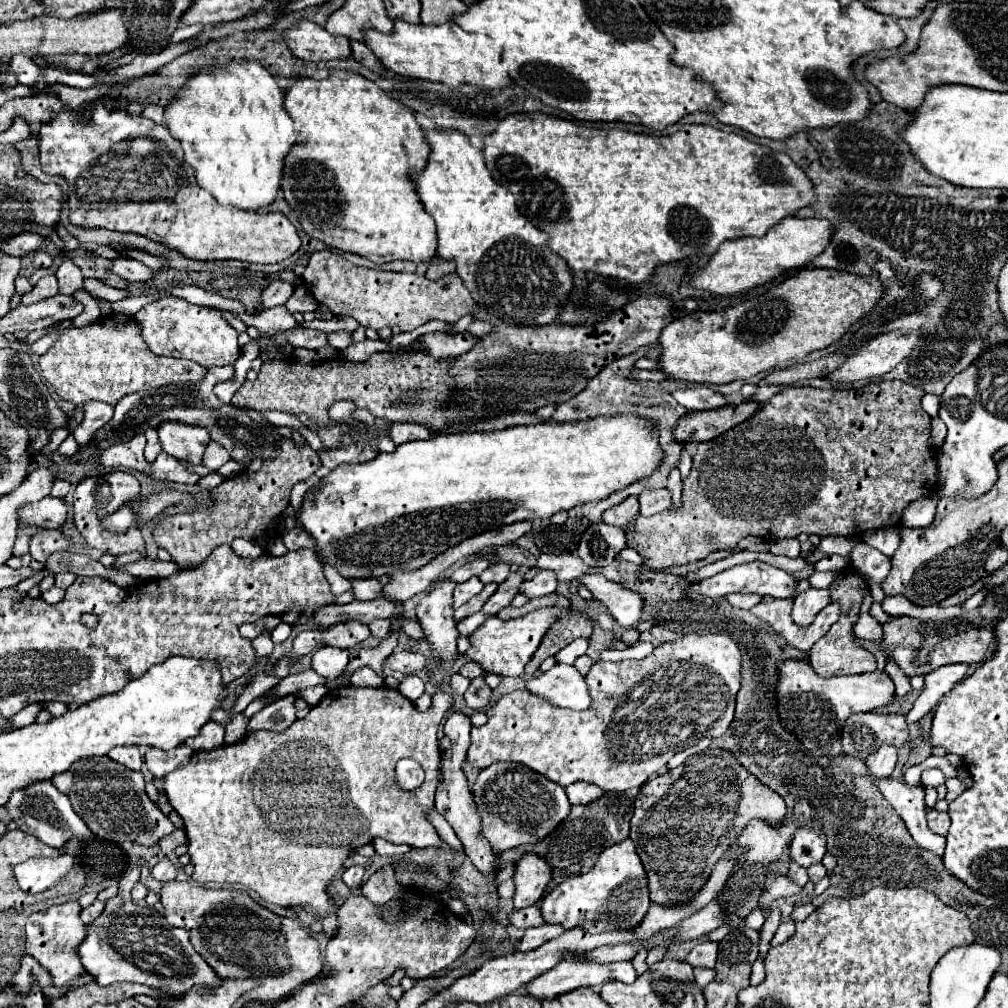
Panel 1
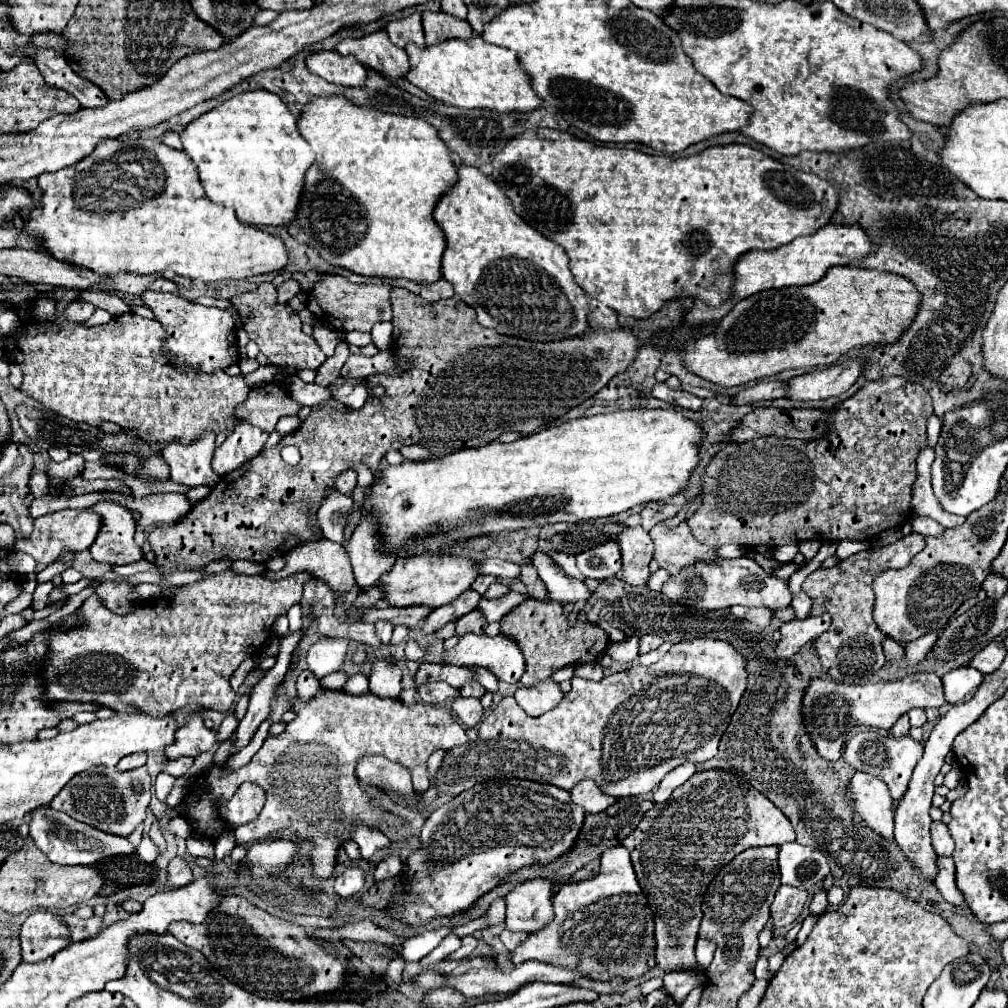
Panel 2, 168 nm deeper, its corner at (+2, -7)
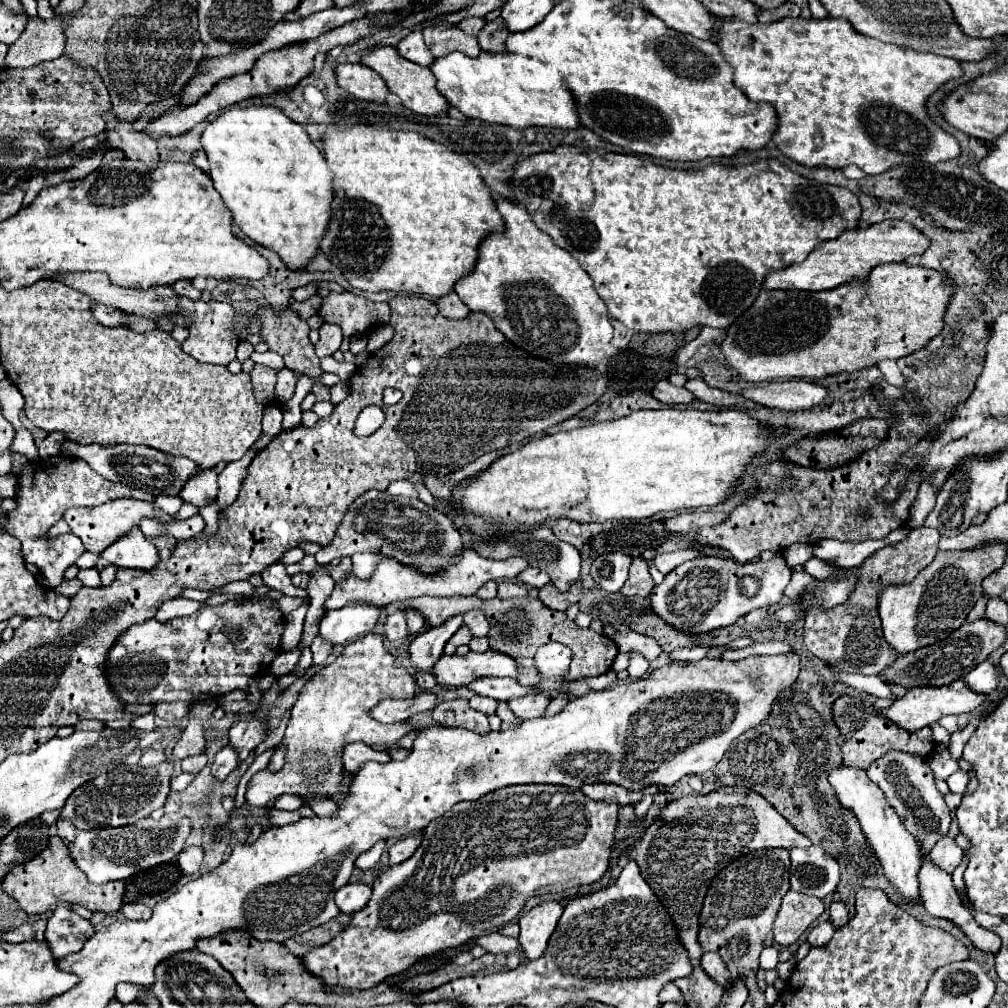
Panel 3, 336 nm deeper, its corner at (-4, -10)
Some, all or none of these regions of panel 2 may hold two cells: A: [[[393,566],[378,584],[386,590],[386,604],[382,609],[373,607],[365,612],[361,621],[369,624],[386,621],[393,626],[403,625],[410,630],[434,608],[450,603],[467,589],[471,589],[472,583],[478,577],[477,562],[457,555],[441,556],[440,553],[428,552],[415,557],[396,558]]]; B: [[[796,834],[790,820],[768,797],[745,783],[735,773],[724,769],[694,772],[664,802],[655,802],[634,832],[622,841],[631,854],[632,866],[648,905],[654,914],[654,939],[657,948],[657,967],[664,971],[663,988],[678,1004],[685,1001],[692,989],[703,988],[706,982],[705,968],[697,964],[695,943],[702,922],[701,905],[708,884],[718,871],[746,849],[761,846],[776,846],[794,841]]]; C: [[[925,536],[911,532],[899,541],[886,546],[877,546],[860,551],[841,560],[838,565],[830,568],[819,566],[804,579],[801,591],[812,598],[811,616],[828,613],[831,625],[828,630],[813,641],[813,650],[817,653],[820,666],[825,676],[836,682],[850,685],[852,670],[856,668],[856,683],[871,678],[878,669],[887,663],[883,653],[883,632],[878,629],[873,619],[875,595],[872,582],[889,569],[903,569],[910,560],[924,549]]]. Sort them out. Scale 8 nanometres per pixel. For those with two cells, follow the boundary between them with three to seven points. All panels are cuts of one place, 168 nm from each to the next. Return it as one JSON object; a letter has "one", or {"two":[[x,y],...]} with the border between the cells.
{"A":{"two":[[385,604],[395,606],[423,604],[432,610]]},"B":{"two":[[698,965],[690,969],[664,972]]},"C":"one"}

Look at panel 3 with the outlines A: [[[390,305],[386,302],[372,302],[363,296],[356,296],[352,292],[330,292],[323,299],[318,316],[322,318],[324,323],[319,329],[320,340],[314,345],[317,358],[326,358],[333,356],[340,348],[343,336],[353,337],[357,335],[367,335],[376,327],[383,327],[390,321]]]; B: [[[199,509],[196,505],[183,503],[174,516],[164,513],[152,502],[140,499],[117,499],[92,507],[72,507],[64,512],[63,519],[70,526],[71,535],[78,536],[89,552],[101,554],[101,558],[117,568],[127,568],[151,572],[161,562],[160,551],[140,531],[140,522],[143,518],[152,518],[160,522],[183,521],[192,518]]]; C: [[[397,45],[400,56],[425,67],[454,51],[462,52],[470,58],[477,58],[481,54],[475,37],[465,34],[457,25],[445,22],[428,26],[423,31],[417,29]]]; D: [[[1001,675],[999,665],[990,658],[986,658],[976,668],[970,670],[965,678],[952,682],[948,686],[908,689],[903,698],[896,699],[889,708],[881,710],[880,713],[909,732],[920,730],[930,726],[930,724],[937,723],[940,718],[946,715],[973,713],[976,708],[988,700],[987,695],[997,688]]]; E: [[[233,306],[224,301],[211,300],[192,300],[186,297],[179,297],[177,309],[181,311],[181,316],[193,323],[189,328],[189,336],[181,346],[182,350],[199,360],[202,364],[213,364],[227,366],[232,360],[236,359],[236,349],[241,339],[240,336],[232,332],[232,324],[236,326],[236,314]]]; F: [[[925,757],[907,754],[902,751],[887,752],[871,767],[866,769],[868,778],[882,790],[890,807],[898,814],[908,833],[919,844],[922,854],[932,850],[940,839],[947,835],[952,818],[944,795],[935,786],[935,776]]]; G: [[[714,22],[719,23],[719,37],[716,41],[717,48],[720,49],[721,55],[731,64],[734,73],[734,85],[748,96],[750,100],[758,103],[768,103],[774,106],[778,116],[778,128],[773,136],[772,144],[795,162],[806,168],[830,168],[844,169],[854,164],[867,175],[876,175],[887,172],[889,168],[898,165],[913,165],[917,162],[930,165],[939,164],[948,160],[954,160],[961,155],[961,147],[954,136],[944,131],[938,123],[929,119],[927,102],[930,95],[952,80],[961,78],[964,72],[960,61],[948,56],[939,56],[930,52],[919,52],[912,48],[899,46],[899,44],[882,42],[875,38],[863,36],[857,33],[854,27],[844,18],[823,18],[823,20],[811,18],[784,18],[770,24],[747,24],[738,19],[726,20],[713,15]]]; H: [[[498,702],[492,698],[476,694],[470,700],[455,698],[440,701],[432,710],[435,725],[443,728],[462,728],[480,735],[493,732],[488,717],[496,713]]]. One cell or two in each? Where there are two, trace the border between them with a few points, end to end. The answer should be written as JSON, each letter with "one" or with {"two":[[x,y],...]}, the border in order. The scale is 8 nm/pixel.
{"A":{"two":[[324,322],[335,323],[343,335]]},"B":{"two":[[138,529],[134,527],[100,553]]},"C":{"two":[[423,31],[423,42],[436,58]]},"D":{"two":[[963,679],[974,691],[987,694]]},"E":"one","F":"one","G":"one","H":{"two":[[469,700],[468,705],[470,707],[487,717]]}}

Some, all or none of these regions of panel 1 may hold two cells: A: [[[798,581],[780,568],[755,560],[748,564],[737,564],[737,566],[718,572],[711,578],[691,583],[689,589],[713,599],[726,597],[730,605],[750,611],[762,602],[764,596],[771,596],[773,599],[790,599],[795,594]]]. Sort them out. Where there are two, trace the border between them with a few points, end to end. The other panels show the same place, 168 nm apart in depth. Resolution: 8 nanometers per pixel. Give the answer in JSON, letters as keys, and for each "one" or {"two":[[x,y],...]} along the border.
{"A":{"two":[[724,596],[734,592],[753,592],[761,597]]}}

